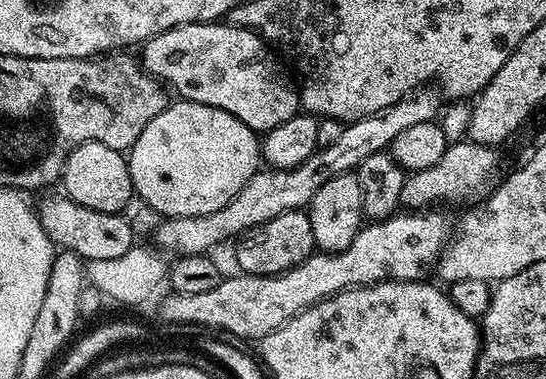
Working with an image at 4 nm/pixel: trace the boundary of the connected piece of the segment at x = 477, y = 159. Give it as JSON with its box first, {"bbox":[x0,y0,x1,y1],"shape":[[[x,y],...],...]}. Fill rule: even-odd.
{"bbox":[401,141,495,208],"shape":[[[463,141],[463,142],[454,142],[443,152],[443,156],[436,164],[431,164],[431,168],[427,168],[426,170],[418,170],[416,172],[410,173],[408,177],[405,179],[405,183],[403,184],[403,192],[401,193],[401,206],[405,208],[429,208],[434,204],[441,204],[437,202],[465,202],[469,197],[472,196],[476,190],[481,190],[485,186],[485,181],[488,180],[489,177],[493,174],[493,154],[495,154],[494,147],[492,146],[480,146],[477,142],[471,141]]]}

